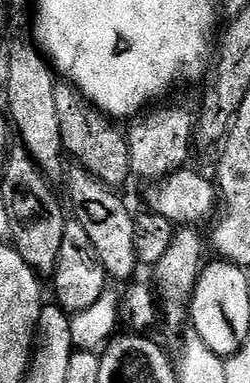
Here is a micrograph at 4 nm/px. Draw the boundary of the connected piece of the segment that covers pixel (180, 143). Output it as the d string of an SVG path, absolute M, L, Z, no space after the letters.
M179 105L153 109L155 108L134 118L126 135L132 174L139 176L140 173L150 183L158 183L190 162L187 160L191 157L191 149L193 150L193 113Z

